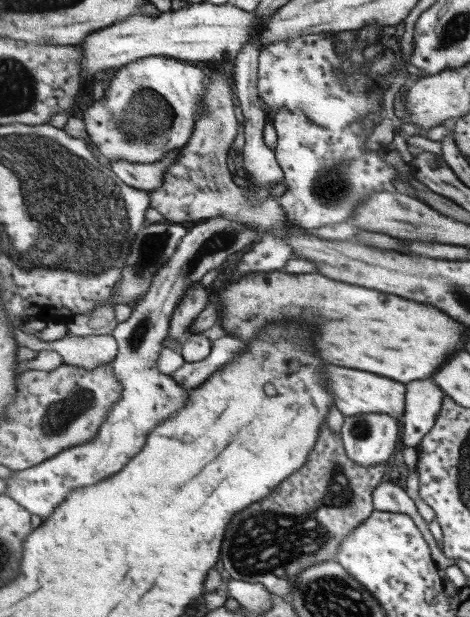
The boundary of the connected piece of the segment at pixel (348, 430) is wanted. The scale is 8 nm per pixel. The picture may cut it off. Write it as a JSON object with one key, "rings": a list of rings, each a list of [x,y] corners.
{"rings":[[[390,414],[345,417],[341,432],[347,456],[365,468],[385,464],[399,444],[399,421]]]}

